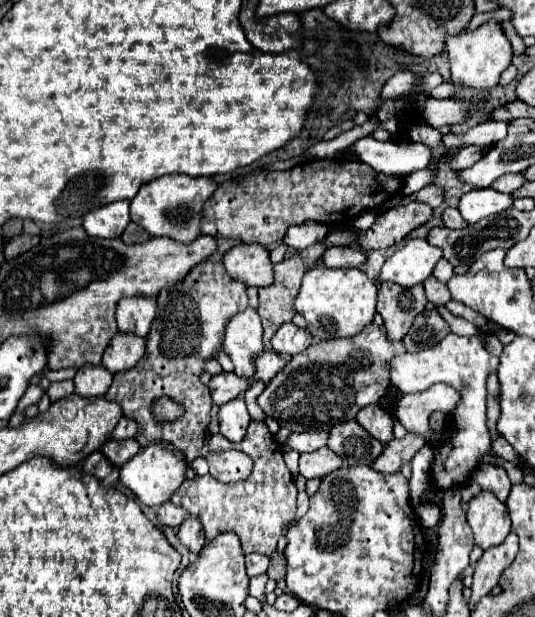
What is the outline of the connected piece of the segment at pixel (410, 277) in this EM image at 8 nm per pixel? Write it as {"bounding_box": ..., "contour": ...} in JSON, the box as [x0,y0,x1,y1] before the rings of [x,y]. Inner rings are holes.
{"bounding_box":[379,240,441,288],"contour":[[[409,240],[383,264],[379,282],[395,282],[403,288],[423,284],[441,256],[441,250],[431,246],[427,240]]]}

